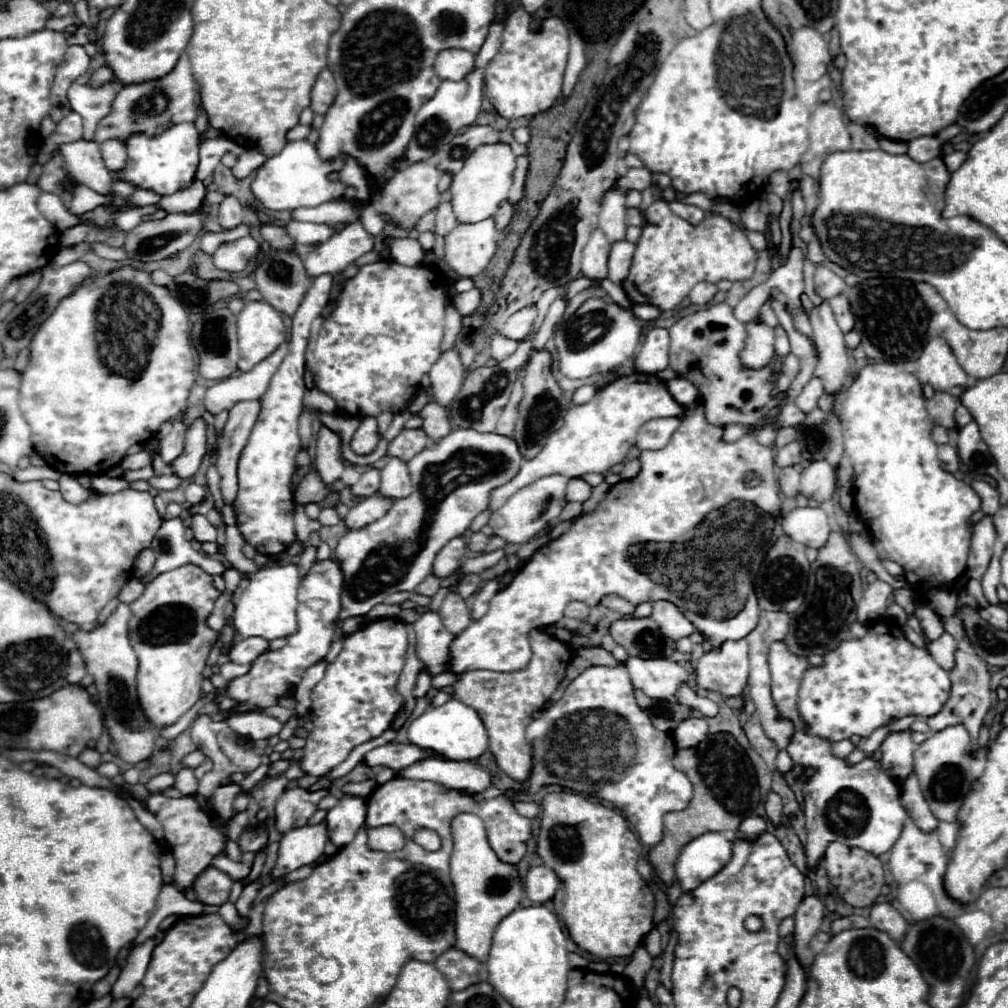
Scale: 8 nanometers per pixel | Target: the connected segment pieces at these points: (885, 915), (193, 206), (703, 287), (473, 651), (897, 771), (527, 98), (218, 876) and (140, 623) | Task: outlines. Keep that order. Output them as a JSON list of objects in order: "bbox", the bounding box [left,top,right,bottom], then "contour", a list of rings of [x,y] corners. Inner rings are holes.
[{"bbox":[870,904,906,940],"contour":[[[874,904],[870,910],[870,924],[880,932],[886,932],[892,940],[902,940],[906,934],[906,920],[890,904]]]},{"bbox":[160,180,206,212],"contour":[[[194,180],[190,188],[184,188],[172,196],[162,196],[160,208],[166,212],[196,212],[204,200],[206,188],[200,180]]]},{"bbox":[690,282,716,306],"contour":[[[700,282],[700,284],[696,284],[694,288],[692,288],[692,292],[690,292],[690,302],[692,304],[698,304],[698,306],[704,306],[704,304],[708,304],[708,302],[712,302],[712,298],[716,296],[716,286],[714,284],[710,284],[710,282]]]},{"bbox":[450,402,780,674],"contour":[[[698,402],[692,404],[690,408],[686,408],[686,416],[684,416],[682,424],[678,426],[678,430],[674,432],[674,436],[670,438],[670,442],[666,444],[666,448],[662,448],[662,450],[644,450],[644,452],[640,454],[640,462],[642,462],[642,468],[640,468],[640,472],[638,472],[634,478],[630,478],[630,480],[620,480],[618,484],[614,484],[614,486],[608,490],[608,494],[604,496],[604,500],[602,500],[592,512],[582,514],[582,516],[570,526],[570,530],[568,530],[566,534],[562,534],[560,538],[546,542],[546,544],[526,562],[526,566],[524,566],[522,570],[518,570],[518,574],[514,576],[514,580],[510,582],[510,586],[506,586],[504,590],[500,590],[500,592],[490,600],[488,612],[486,612],[480,620],[474,620],[462,634],[458,634],[458,638],[456,638],[456,640],[452,642],[452,646],[450,646],[450,650],[452,650],[452,668],[450,668],[450,670],[452,670],[452,672],[458,674],[458,672],[468,672],[468,670],[478,670],[478,668],[482,668],[482,670],[498,670],[498,672],[514,672],[514,670],[524,668],[524,666],[530,662],[530,658],[532,658],[530,644],[528,644],[528,632],[530,632],[532,628],[552,626],[552,624],[556,624],[558,620],[562,620],[564,608],[566,608],[566,604],[572,602],[572,600],[584,602],[584,604],[588,604],[588,606],[596,606],[596,604],[600,602],[600,598],[604,598],[606,594],[616,594],[616,596],[628,600],[628,602],[634,604],[634,606],[638,606],[638,604],[642,604],[642,602],[669,600],[679,607],[679,601],[682,601],[682,599],[673,592],[671,594],[663,585],[650,580],[650,578],[646,576],[646,573],[638,571],[635,566],[632,566],[632,564],[626,560],[626,548],[628,548],[632,542],[674,542],[674,540],[676,540],[678,536],[682,536],[684,532],[696,528],[696,526],[706,518],[708,512],[712,512],[712,510],[716,510],[716,508],[722,508],[722,504],[728,504],[730,500],[750,500],[752,504],[758,504],[758,508],[766,508],[766,512],[770,512],[772,516],[778,516],[778,512],[780,512],[780,494],[778,494],[778,480],[776,480],[776,466],[774,466],[772,448],[760,446],[758,440],[754,440],[752,434],[748,434],[748,436],[744,436],[744,438],[740,438],[740,440],[736,440],[736,442],[724,442],[724,440],[720,438],[720,428],[706,422],[706,416],[704,416],[704,412],[702,412],[702,404],[698,404]],[[746,470],[754,470],[754,472],[760,474],[762,482],[760,482],[756,488],[750,488],[750,486],[744,484],[744,472],[746,472]]]},{"bbox":[882,732,916,780],"contour":[[[890,732],[888,738],[882,742],[882,768],[890,772],[890,778],[894,780],[906,780],[910,772],[914,770],[912,766],[912,754],[914,754],[916,744],[910,738],[910,732]]]},{"bbox":[486,8,568,118],"contour":[[[516,8],[504,24],[502,44],[486,66],[486,96],[504,118],[534,116],[548,110],[562,90],[562,76],[568,58],[568,30],[560,18],[546,18],[540,32],[530,32],[530,14]]]},{"bbox":[192,866,234,906],"contour":[[[208,866],[194,882],[192,890],[196,894],[196,900],[208,906],[220,906],[224,902],[228,902],[230,896],[230,888],[232,888],[234,880],[218,870],[216,866]]]},{"bbox":[130,564,220,728],"contour":[[[186,564],[156,576],[146,586],[142,596],[130,604],[130,610],[132,610],[130,644],[138,656],[138,678],[136,678],[138,702],[142,704],[142,712],[146,712],[146,718],[156,728],[174,724],[200,698],[200,686],[204,680],[202,670],[206,666],[212,646],[218,640],[218,632],[206,624],[218,596],[220,592],[214,588],[212,576],[194,564]]]}]

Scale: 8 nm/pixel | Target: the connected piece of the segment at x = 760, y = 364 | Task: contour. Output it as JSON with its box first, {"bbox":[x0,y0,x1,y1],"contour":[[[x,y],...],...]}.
{"bbox":[740,320,774,370],"contour":[[[762,320],[746,322],[746,344],[742,348],[740,364],[746,370],[760,370],[774,358],[774,328]]]}

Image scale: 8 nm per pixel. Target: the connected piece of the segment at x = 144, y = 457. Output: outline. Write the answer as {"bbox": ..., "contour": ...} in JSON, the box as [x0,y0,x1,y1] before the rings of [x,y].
{"bbox":[122,450,150,470],"contour":[[[140,450],[140,452],[136,452],[136,454],[128,454],[124,460],[122,460],[122,468],[124,470],[138,470],[138,468],[144,468],[144,466],[148,466],[148,462],[150,462],[150,454],[146,452],[146,450]]]}

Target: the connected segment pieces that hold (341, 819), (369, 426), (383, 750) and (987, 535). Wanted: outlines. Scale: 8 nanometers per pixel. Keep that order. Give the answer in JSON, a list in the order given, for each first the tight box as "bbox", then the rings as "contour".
[{"bbox":[326,796,366,848],"contour":[[[360,796],[340,798],[338,804],[328,812],[326,822],[330,830],[330,842],[336,848],[350,844],[358,828],[366,824],[366,798]]]},{"bbox":[350,416,380,454],"contour":[[[366,416],[366,418],[360,420],[360,426],[356,428],[352,442],[350,442],[350,448],[356,454],[370,454],[376,448],[378,440],[380,440],[380,432],[378,432],[376,418]]]},{"bbox":[364,742,434,772],"contour":[[[388,742],[388,744],[368,752],[364,756],[364,762],[368,766],[388,766],[388,768],[400,772],[402,768],[406,768],[418,760],[424,760],[428,756],[434,756],[434,752],[422,752],[422,748],[418,748],[416,744]]]},{"bbox":[966,516,996,580],"contour":[[[986,516],[974,526],[966,576],[976,578],[976,580],[980,580],[984,576],[984,572],[986,572],[990,560],[992,560],[994,542],[996,542],[996,530],[994,530],[994,524],[992,524],[992,518]]]}]

